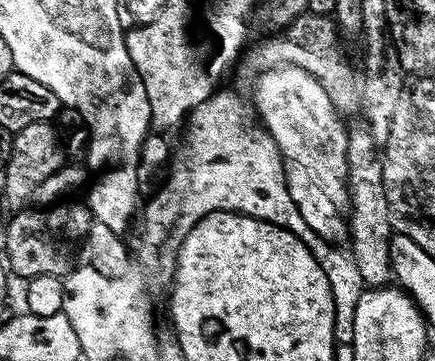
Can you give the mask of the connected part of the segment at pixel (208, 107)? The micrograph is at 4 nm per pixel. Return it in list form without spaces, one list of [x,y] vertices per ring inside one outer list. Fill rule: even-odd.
[[[217,91],[207,97],[202,103],[198,103],[198,107],[194,107],[190,116],[187,118],[186,126],[188,130],[184,133],[184,138],[180,141],[180,146],[175,146],[172,160],[170,162],[170,168],[166,174],[166,180],[161,184],[160,188],[155,190],[151,194],[152,198],[148,201],[148,206],[143,206],[142,217],[144,213],[144,234],[140,237],[140,250],[137,248],[134,253],[135,260],[144,268],[144,277],[148,281],[164,281],[164,283],[171,282],[172,278],[176,275],[176,264],[178,263],[178,251],[182,247],[182,243],[186,239],[186,235],[190,235],[190,231],[194,227],[194,223],[201,221],[206,215],[211,213],[245,213],[247,217],[253,217],[254,219],[262,219],[263,221],[269,221],[274,223],[278,227],[283,229],[289,229],[298,239],[302,239],[302,243],[306,243],[308,250],[314,255],[314,259],[318,259],[318,263],[322,267],[322,271],[326,271],[326,279],[330,283],[332,288],[332,294],[334,295],[334,335],[337,342],[342,345],[351,345],[354,339],[354,311],[357,310],[357,304],[359,296],[362,295],[366,286],[362,279],[362,271],[358,271],[358,263],[354,263],[354,255],[352,254],[350,245],[350,234],[348,232],[347,224],[340,223],[340,226],[333,231],[332,237],[327,237],[324,233],[319,233],[316,229],[311,229],[308,226],[308,221],[304,218],[302,210],[296,206],[296,201],[292,198],[292,193],[288,190],[288,177],[284,174],[284,168],[286,168],[286,162],[280,155],[280,149],[274,143],[274,139],[263,128],[248,125],[248,109],[250,113],[250,105],[243,101],[236,93],[223,93],[223,91]]]

